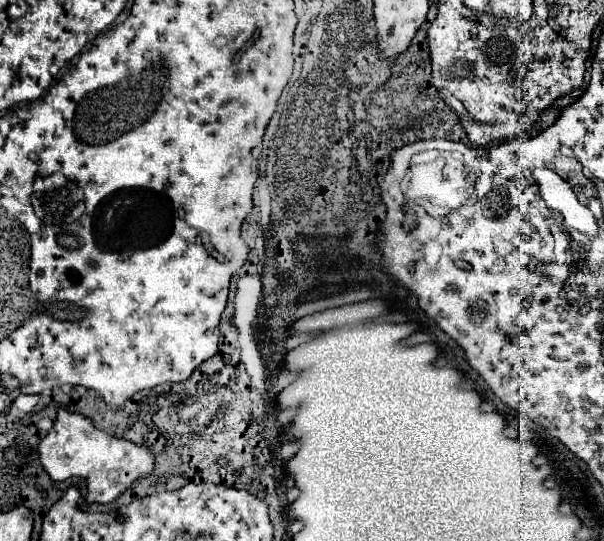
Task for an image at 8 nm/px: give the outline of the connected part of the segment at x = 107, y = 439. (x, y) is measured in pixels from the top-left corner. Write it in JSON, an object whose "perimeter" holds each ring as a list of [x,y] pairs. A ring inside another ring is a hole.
{"perimeter":[[[59,409],[57,419],[53,421],[51,431],[39,441],[39,463],[47,471],[47,475],[53,481],[65,481],[69,477],[83,477],[87,481],[87,503],[111,503],[115,501],[121,493],[125,493],[129,487],[133,487],[139,479],[147,477],[153,471],[153,453],[147,451],[145,447],[139,447],[131,441],[117,439],[101,429],[95,429],[93,423],[79,413],[71,413],[67,409]]]}

